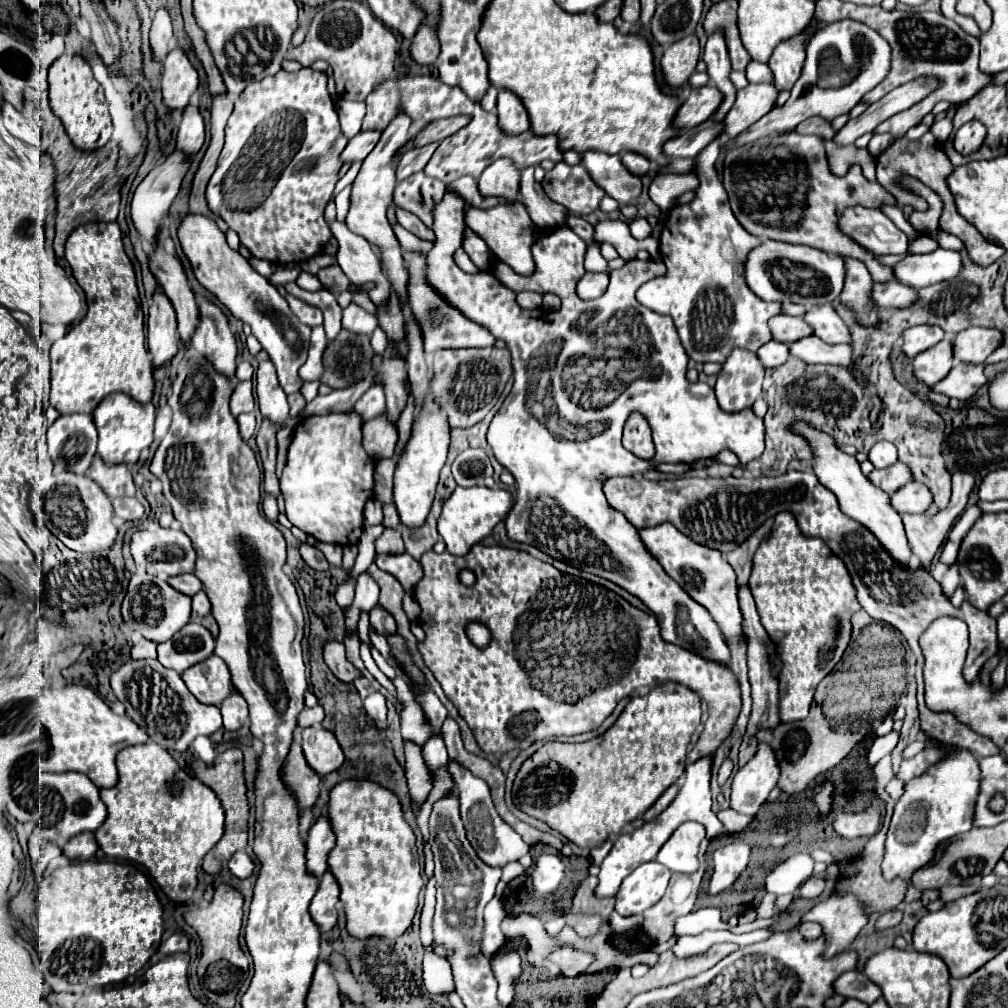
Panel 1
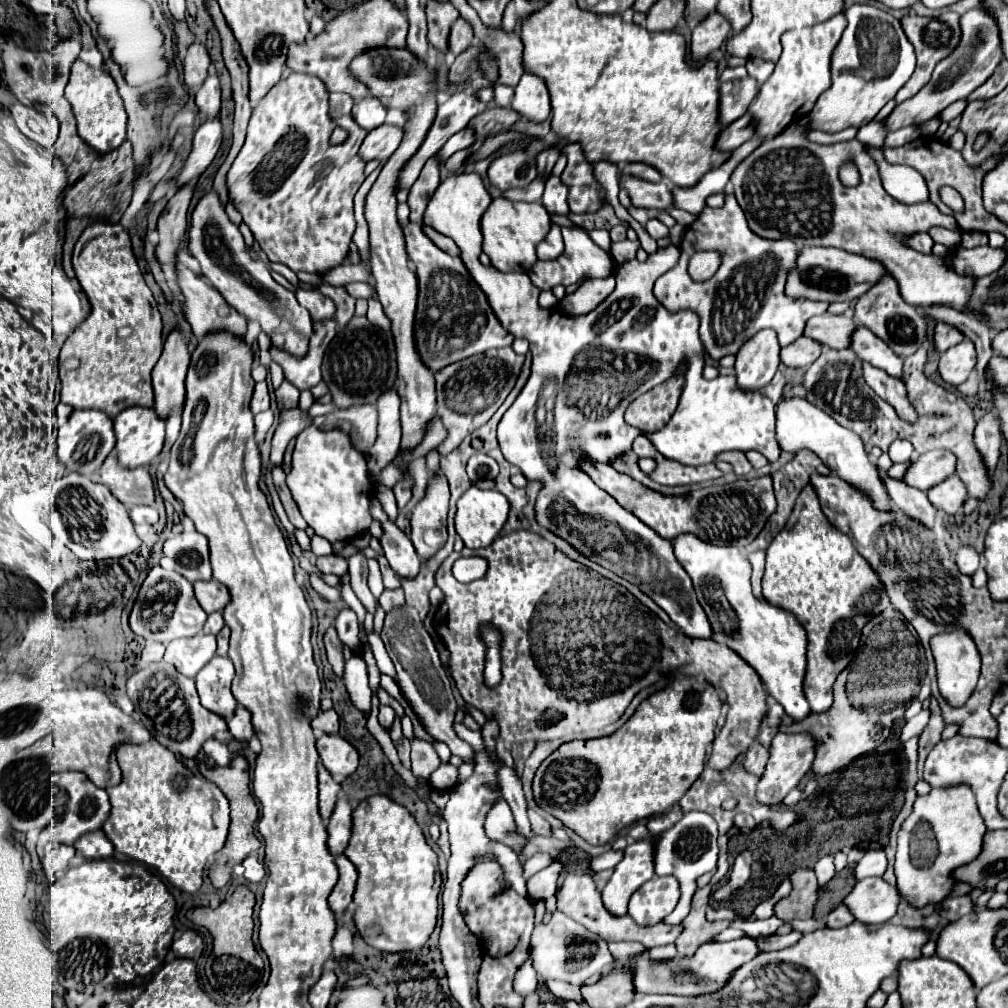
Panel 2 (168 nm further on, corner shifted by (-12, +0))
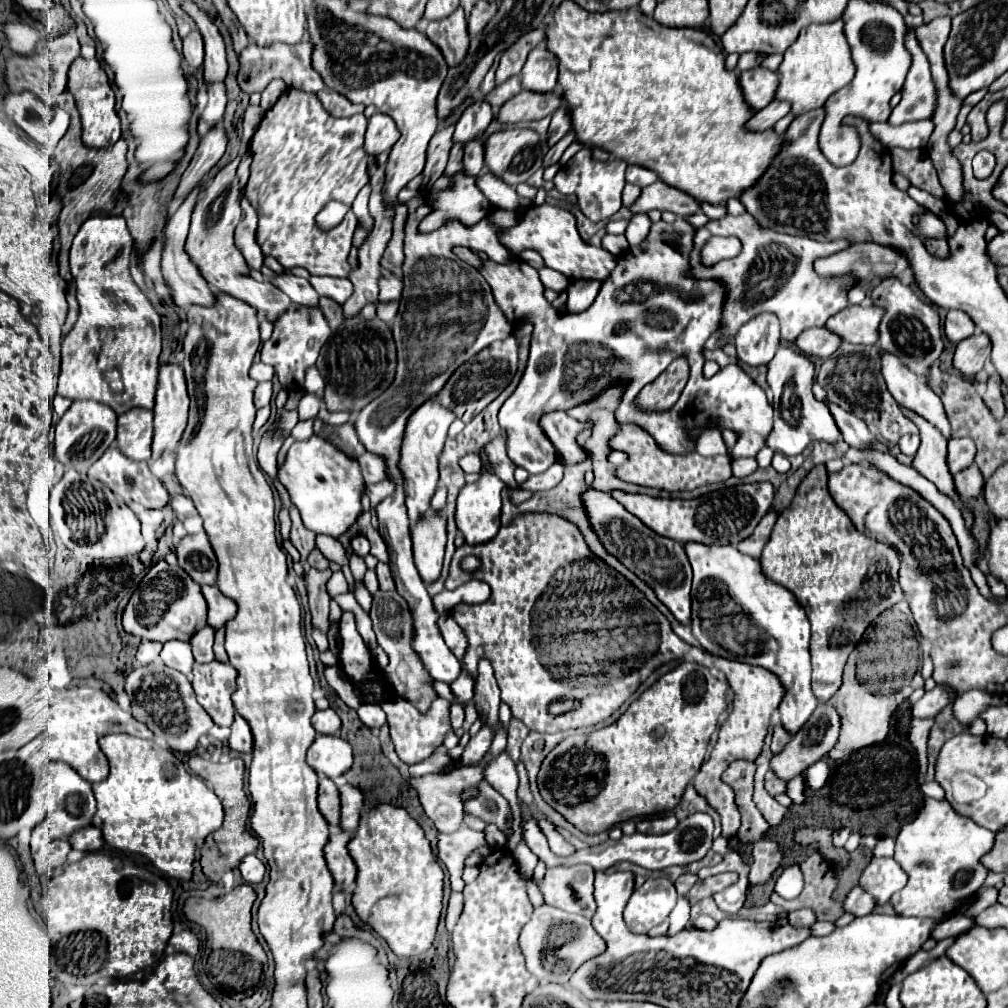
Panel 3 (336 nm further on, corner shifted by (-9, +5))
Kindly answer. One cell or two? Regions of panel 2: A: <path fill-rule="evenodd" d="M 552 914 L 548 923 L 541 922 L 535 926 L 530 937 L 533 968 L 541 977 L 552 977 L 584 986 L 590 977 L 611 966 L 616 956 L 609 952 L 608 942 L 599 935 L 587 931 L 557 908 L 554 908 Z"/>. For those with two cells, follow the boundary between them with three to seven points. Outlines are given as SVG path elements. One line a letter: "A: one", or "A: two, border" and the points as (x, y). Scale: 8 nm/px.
A: one

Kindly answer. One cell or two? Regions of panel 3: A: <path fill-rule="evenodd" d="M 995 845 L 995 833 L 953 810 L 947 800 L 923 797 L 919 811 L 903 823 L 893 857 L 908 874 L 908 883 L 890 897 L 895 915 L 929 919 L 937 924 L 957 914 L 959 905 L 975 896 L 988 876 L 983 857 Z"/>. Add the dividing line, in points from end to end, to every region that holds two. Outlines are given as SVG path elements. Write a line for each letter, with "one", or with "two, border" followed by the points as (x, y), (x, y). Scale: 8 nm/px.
A: one

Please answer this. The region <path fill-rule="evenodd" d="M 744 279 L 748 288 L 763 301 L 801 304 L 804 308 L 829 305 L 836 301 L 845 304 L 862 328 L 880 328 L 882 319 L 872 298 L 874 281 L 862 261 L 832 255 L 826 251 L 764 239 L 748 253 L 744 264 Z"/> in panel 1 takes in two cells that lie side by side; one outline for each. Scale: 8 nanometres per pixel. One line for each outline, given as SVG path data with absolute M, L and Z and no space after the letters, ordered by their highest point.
M764 239L748 253L744 279L748 288L763 301L801 304L804 308L829 305L839 301L846 276L844 257L826 251Z
M845 257L846 276L839 298L848 311L855 315L855 323L862 328L880 328L882 319L878 315L878 307L872 298L874 281L871 272L862 261Z

